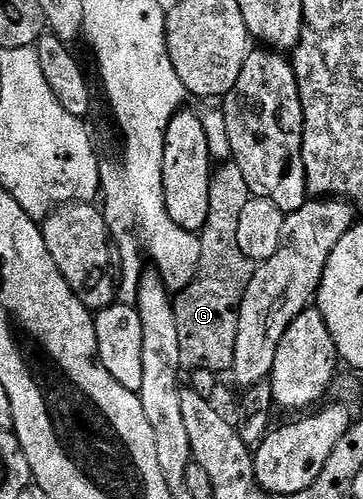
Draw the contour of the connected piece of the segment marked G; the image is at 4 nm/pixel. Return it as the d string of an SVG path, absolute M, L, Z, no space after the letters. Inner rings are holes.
M228 159L212 172L209 183L209 219L198 234L201 243L201 259L193 283L174 298L177 315L177 336L181 342L183 369L204 369L223 375L233 363L233 351L237 345L237 323L241 299L249 287L257 268L241 251L237 243L237 222L241 210L252 199L249 183L241 175L241 167Z

